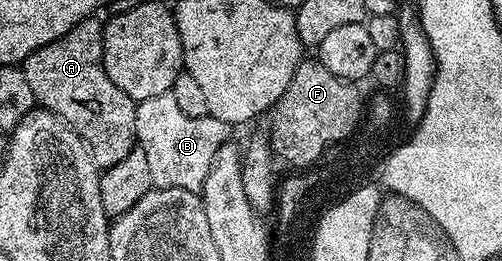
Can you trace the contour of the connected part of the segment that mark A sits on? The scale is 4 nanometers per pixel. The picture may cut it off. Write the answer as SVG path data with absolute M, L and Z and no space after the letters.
M98 18L81 20L79 24L72 26L72 30L68 30L68 34L64 34L60 38L48 42L48 46L40 46L40 50L36 50L27 60L22 61L20 67L24 78L28 78L28 86L32 86L32 94L34 95L35 101L37 101L45 111L52 112L55 116L60 117L61 120L85 142L86 149L90 151L90 156L94 159L94 164L100 170L105 170L116 166L116 162L122 161L122 159L136 147L136 110L138 106L131 96L124 94L124 90L120 90L116 86L116 82L112 82L112 78L108 78L108 74L104 70L104 66L102 65L102 26L103 21L101 19L98 20Z

